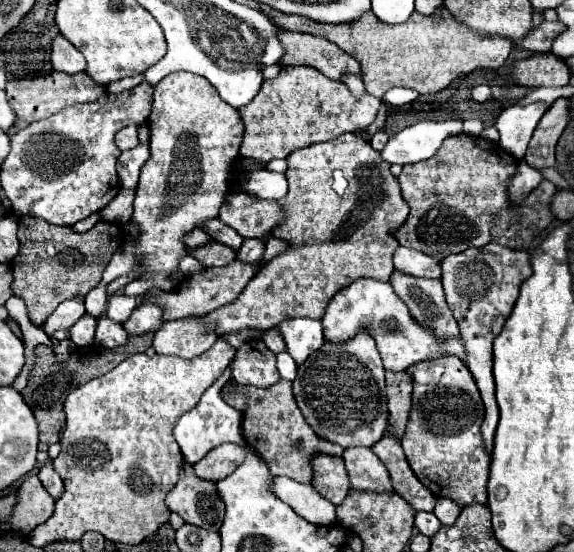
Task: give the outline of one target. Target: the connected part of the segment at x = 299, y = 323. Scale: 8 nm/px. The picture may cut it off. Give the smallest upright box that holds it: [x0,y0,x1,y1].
[279,318,325,364]

